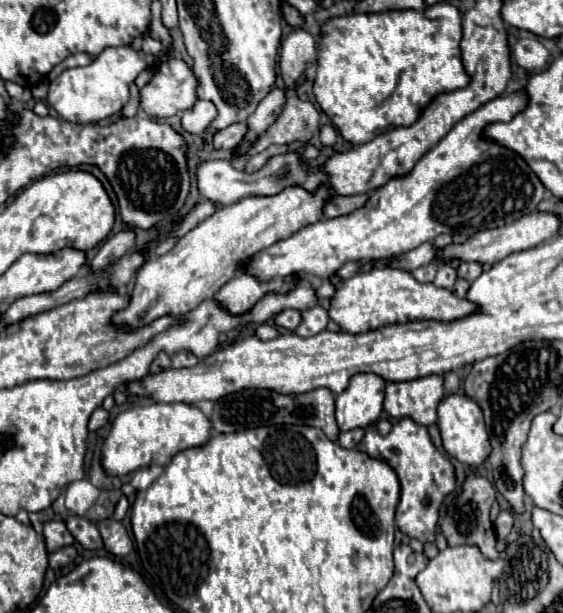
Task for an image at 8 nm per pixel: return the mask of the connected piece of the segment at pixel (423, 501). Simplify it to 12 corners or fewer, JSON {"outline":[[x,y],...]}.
{"outline":[[402,418],[358,442],[396,470],[398,528],[434,542],[452,462],[428,428]]}

